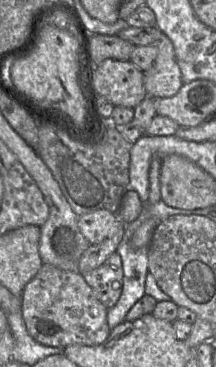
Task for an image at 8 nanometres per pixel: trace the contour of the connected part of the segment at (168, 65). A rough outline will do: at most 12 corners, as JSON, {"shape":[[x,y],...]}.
{"shape":[[160,32],[158,54],[144,73],[152,98],[172,97],[183,85],[170,39]]}

